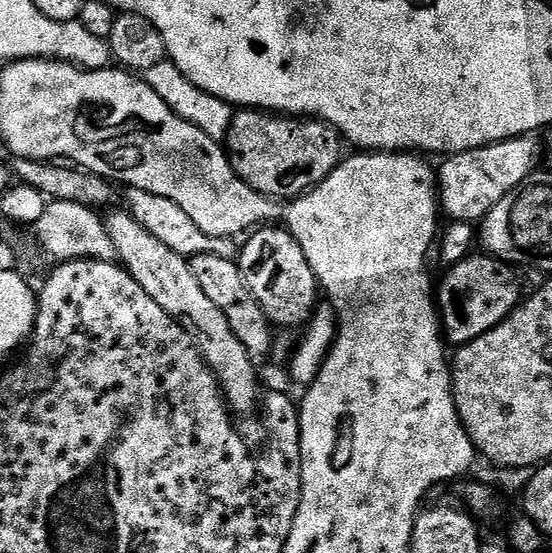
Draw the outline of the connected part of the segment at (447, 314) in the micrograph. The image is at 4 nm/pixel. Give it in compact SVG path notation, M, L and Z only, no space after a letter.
M470 255L450 268L442 281L440 278L435 289L439 321L447 334L448 344L453 347L470 345L475 339L479 339L479 335L507 320L519 304L514 270L495 257L480 256Z

